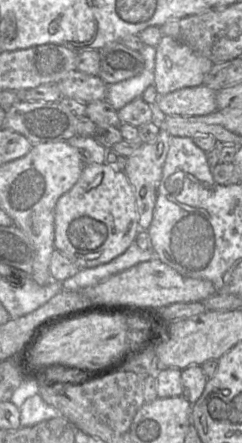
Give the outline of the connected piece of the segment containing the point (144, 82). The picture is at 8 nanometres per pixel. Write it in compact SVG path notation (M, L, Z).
M144 44L139 52L144 58L142 72L130 79L110 84L107 87L105 100L117 111L131 101L142 97L145 89L154 85L156 48Z

